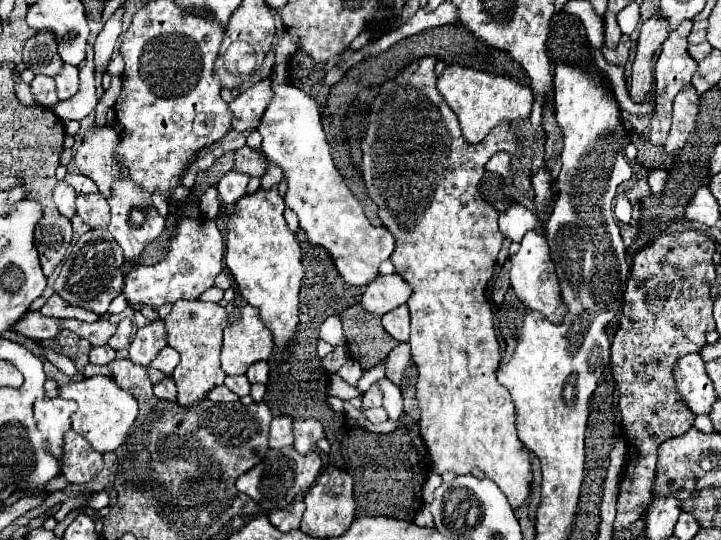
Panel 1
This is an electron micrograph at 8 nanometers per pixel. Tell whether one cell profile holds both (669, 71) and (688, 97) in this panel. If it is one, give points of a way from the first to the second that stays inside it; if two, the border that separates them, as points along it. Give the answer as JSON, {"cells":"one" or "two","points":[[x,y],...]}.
{"cells":"two","points":[[663,147],[667,143],[670,134],[670,129],[672,126],[674,99],[682,89],[685,89],[687,86],[691,85]]}

